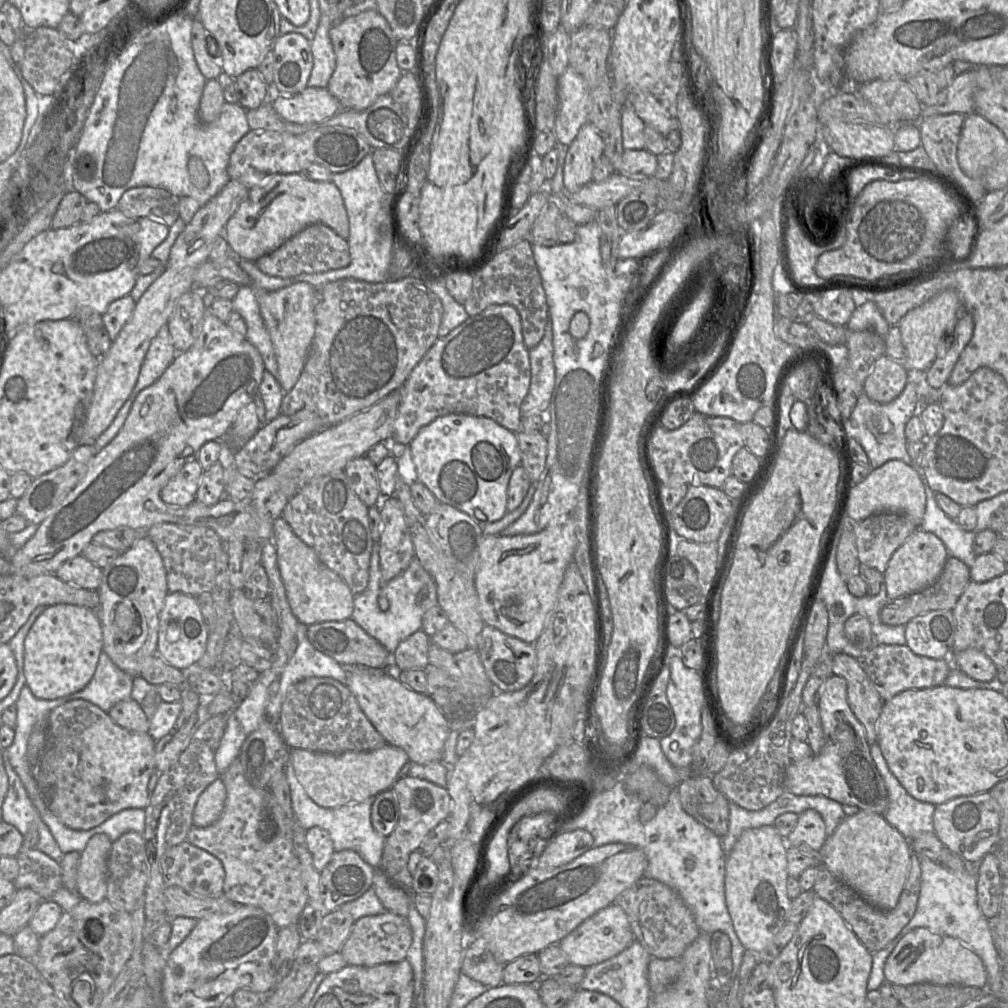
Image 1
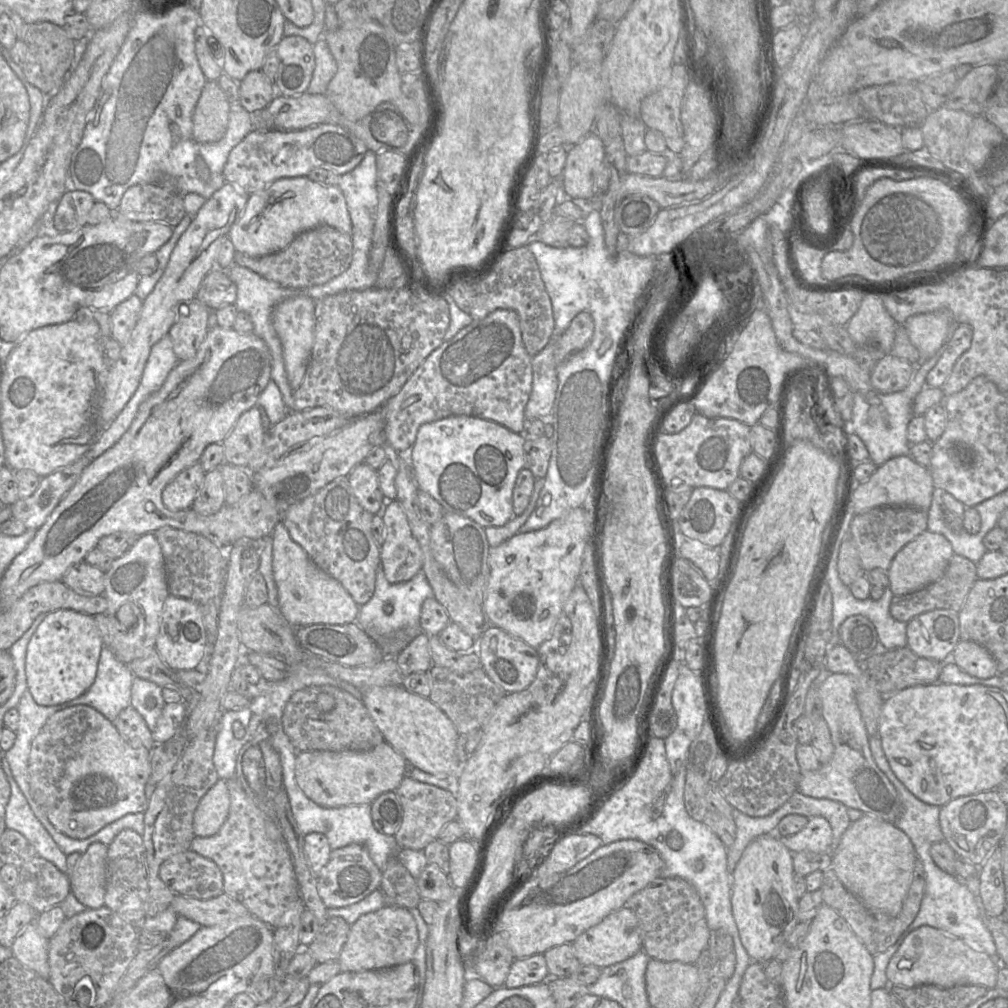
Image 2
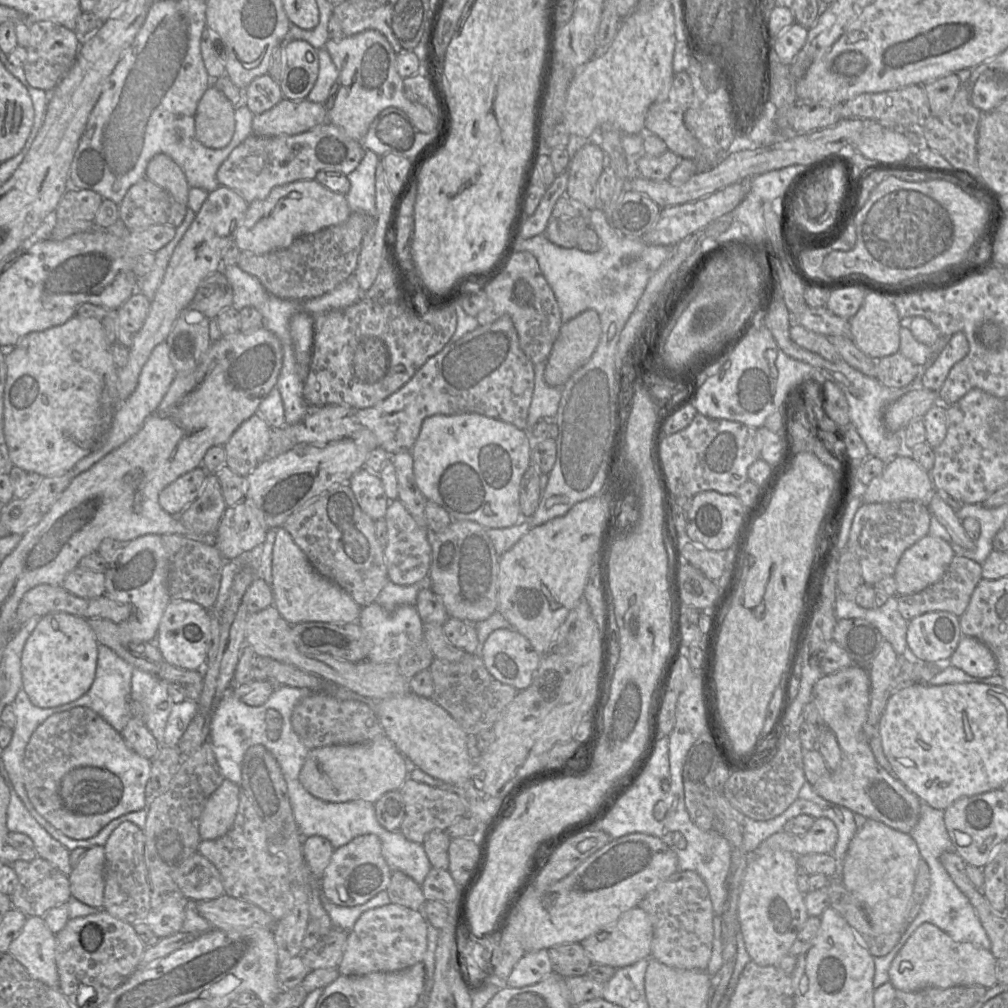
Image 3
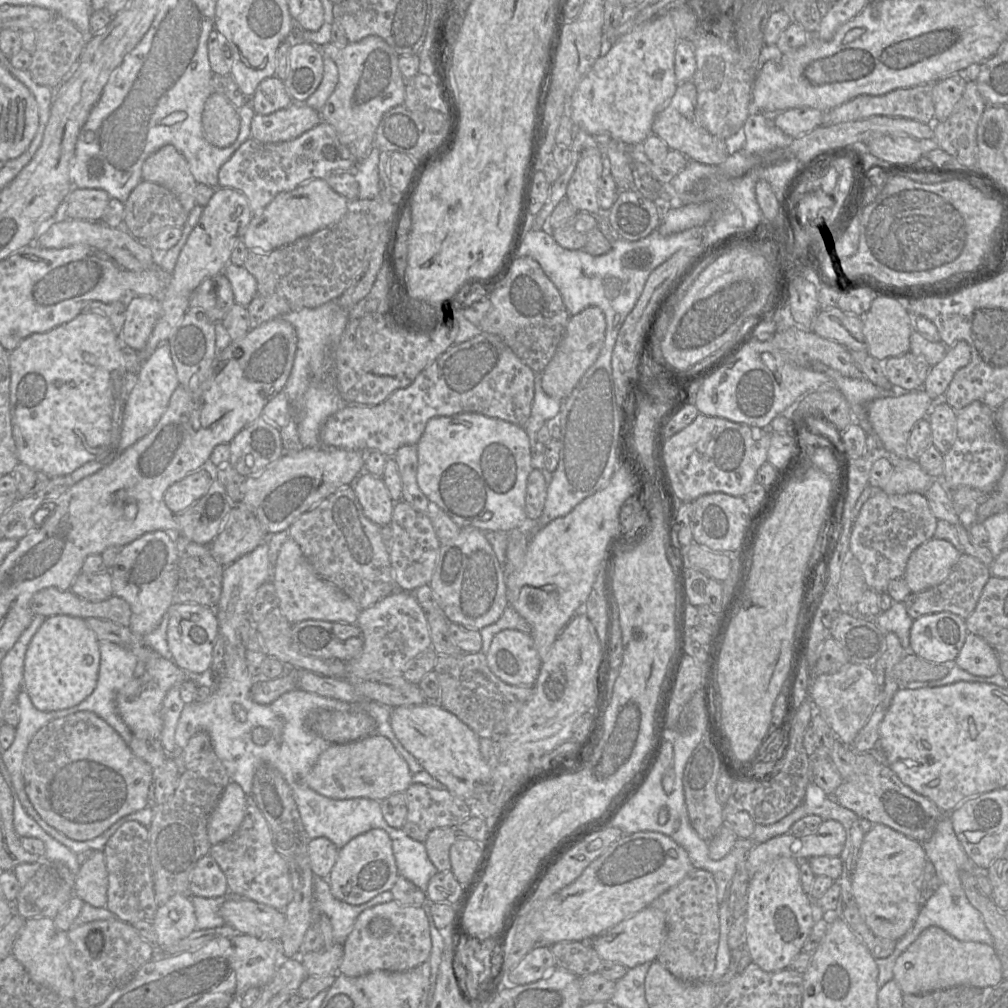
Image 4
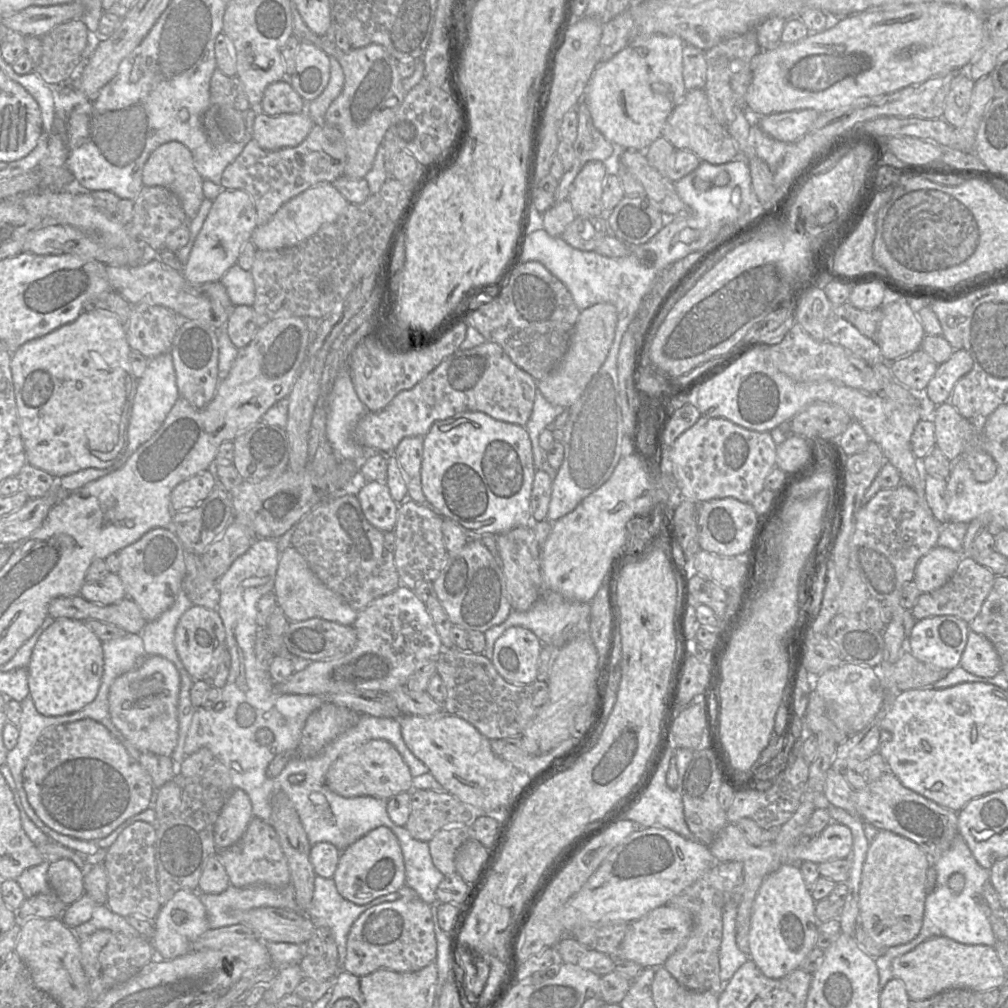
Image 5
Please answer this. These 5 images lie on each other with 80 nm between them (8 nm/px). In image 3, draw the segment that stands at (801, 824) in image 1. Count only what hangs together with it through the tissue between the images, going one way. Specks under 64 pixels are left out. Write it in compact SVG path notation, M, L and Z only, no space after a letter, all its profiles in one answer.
M816 818L804 834L777 832L764 840L750 856L764 856L775 850L784 850L802 856L807 854L832 853L838 838L835 824L828 818Z

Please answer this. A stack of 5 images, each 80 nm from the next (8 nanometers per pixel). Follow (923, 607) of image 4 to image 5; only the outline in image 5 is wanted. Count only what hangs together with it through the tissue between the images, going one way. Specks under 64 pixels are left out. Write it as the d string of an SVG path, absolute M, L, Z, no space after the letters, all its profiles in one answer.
M964 555L953 575L942 587L919 595L911 609L912 616L915 620L920 620L930 616L952 615L969 623L978 615L995 577L988 568L978 564L970 555Z

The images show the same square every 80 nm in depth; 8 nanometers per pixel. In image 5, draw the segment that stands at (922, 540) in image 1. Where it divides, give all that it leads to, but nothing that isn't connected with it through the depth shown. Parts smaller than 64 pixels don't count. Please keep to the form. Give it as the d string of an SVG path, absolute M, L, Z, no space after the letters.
M934 546L917 562L913 581L921 593L942 587L955 572L962 556L953 550Z

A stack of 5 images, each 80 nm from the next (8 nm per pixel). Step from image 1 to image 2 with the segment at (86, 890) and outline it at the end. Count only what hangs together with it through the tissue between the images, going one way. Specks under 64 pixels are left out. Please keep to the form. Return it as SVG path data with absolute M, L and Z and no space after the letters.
M94 842L80 856L69 877L70 889L78 901L88 909L104 905L107 876L108 846Z

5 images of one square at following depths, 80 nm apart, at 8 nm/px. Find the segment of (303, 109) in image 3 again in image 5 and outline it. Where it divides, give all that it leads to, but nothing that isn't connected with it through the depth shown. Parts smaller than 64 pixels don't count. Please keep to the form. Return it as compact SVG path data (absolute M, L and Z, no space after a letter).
M306 111L276 116L260 113L254 119L252 139L269 151L296 147L306 139L314 125Z

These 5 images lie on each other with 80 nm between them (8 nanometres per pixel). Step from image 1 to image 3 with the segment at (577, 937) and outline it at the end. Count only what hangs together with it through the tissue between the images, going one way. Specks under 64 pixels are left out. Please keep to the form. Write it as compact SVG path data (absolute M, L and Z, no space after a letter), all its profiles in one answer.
M634 907L623 913L618 920L603 931L589 936L580 944L592 964L607 965L618 969L651 957L652 938L653 928L649 916L643 909Z

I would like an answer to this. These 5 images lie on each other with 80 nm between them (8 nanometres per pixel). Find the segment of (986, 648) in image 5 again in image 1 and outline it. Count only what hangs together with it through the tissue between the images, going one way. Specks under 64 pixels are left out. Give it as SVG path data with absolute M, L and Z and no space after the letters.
M974 648L952 652L947 658L966 675L978 681L989 682L998 672L994 662L983 652Z

